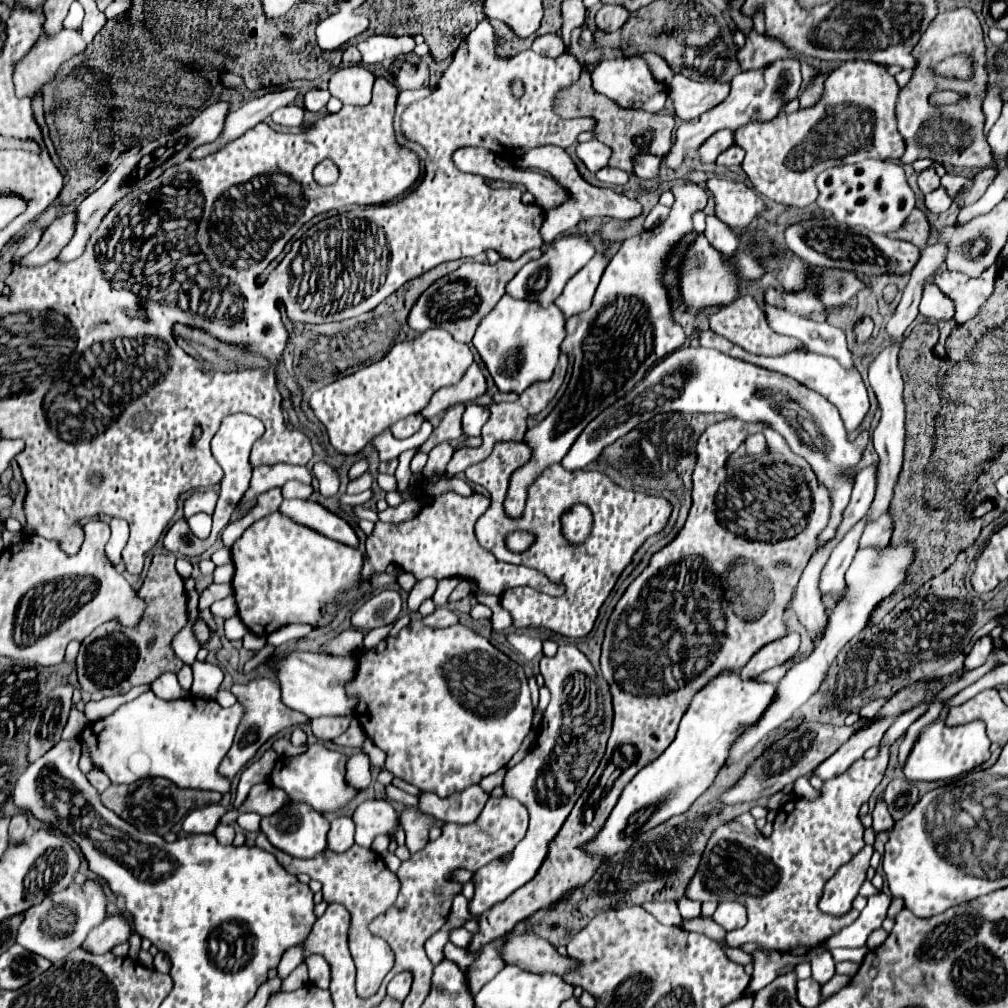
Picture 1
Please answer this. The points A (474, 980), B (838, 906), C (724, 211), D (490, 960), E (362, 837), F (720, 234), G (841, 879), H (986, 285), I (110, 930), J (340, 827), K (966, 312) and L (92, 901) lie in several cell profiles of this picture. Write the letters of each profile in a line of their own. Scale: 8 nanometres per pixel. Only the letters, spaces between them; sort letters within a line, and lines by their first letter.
A D
B G
C
E
F
H K
I
J
L

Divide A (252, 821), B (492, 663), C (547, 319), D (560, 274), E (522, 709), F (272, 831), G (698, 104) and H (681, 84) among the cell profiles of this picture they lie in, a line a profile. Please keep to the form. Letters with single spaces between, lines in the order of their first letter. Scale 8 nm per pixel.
A
B E
C
D
F
G H

